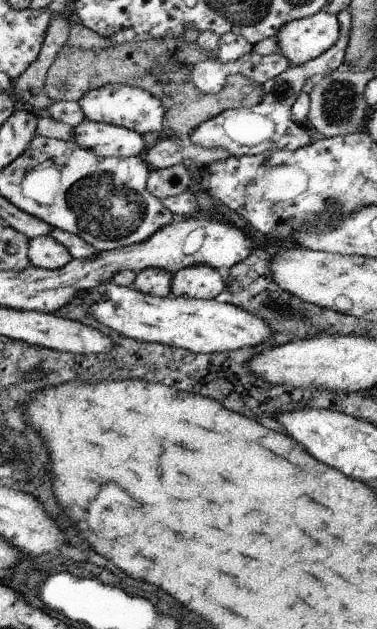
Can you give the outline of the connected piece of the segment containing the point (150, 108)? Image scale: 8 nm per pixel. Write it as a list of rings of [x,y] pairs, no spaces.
[[[108,84],[85,93],[78,101],[86,120],[120,126],[141,136],[147,133],[162,134],[165,130],[165,109],[162,102],[142,88],[130,84]]]

